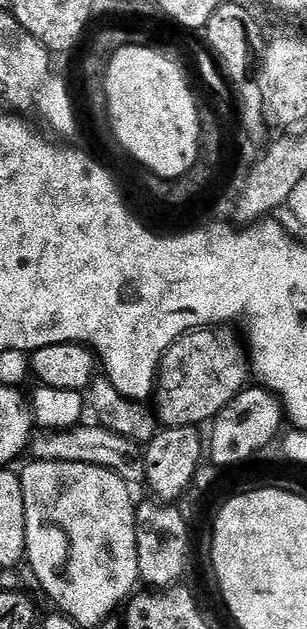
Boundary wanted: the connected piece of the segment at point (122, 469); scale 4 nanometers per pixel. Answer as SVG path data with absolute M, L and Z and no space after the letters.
M80 425L70 427L67 431L57 431L44 434L44 439L36 438L32 442L29 451L36 460L45 462L69 461L70 463L84 463L85 465L97 465L117 473L129 485L142 484L145 479L145 455L140 444L129 441L127 437L121 437L121 433L113 433L108 427L94 425L87 427Z

